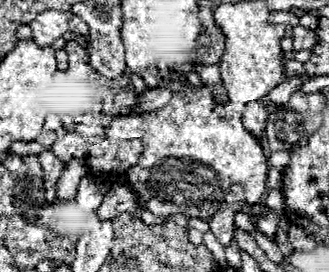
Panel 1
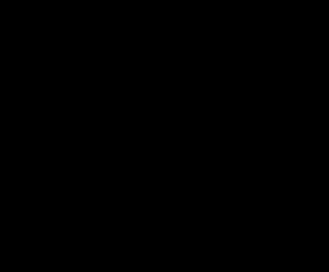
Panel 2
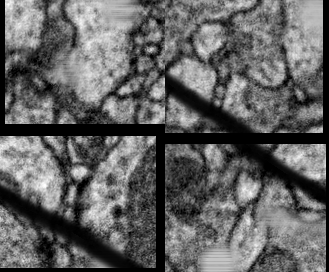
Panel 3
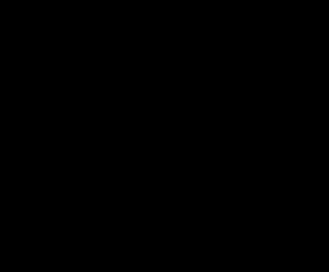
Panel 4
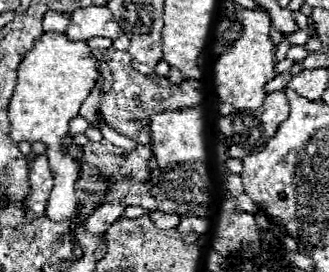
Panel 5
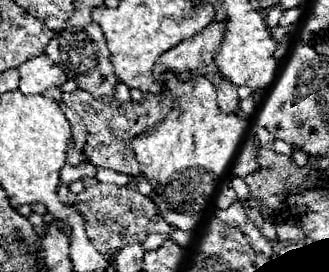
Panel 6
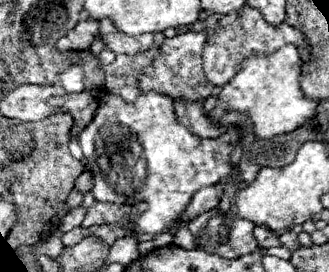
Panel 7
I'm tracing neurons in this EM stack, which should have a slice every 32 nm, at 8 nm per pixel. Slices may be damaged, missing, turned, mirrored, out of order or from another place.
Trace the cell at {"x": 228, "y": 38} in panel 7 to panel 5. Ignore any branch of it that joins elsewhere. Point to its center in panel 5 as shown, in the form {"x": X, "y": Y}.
{"x": 142, "y": 10}

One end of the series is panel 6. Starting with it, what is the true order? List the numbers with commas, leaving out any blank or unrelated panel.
6, 5, 1, 3, 7

